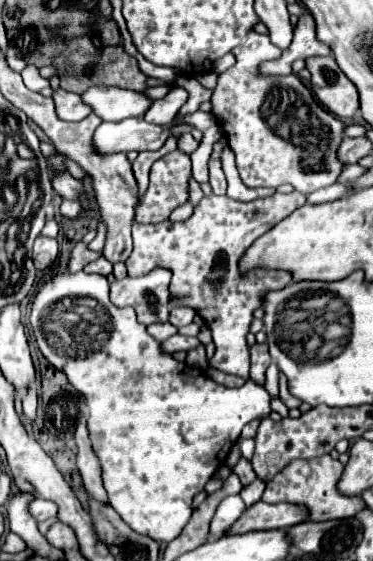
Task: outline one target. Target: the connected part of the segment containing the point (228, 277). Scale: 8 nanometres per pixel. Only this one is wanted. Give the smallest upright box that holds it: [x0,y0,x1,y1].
[127,192,307,378]

